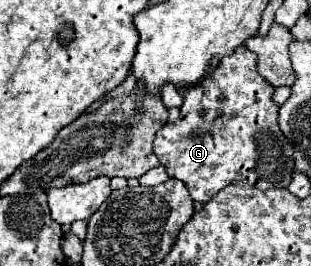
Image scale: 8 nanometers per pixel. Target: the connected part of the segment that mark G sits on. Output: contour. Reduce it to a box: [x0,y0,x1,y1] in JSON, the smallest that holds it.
[154,45,294,203]

